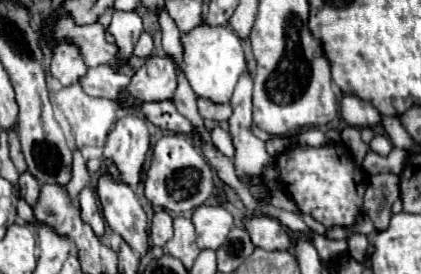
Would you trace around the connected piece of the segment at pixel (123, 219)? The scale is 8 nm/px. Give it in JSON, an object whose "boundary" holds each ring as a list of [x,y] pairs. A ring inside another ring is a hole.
{"boundary":[[[110,172],[100,174],[96,194],[102,204],[104,218],[108,226],[120,234],[134,252],[146,254],[148,234],[146,234],[146,214],[130,186]]]}

